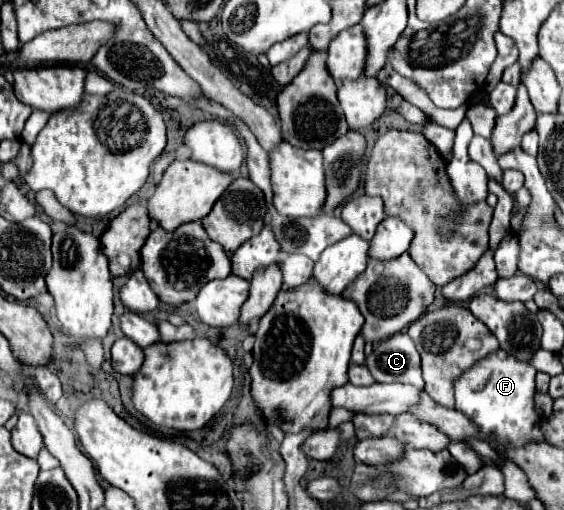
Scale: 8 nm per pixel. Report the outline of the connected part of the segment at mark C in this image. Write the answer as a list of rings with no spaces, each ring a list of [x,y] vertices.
[[[397,332],[373,346],[365,366],[373,374],[375,382],[401,382],[419,390],[423,388],[421,360],[413,340],[405,332]]]

